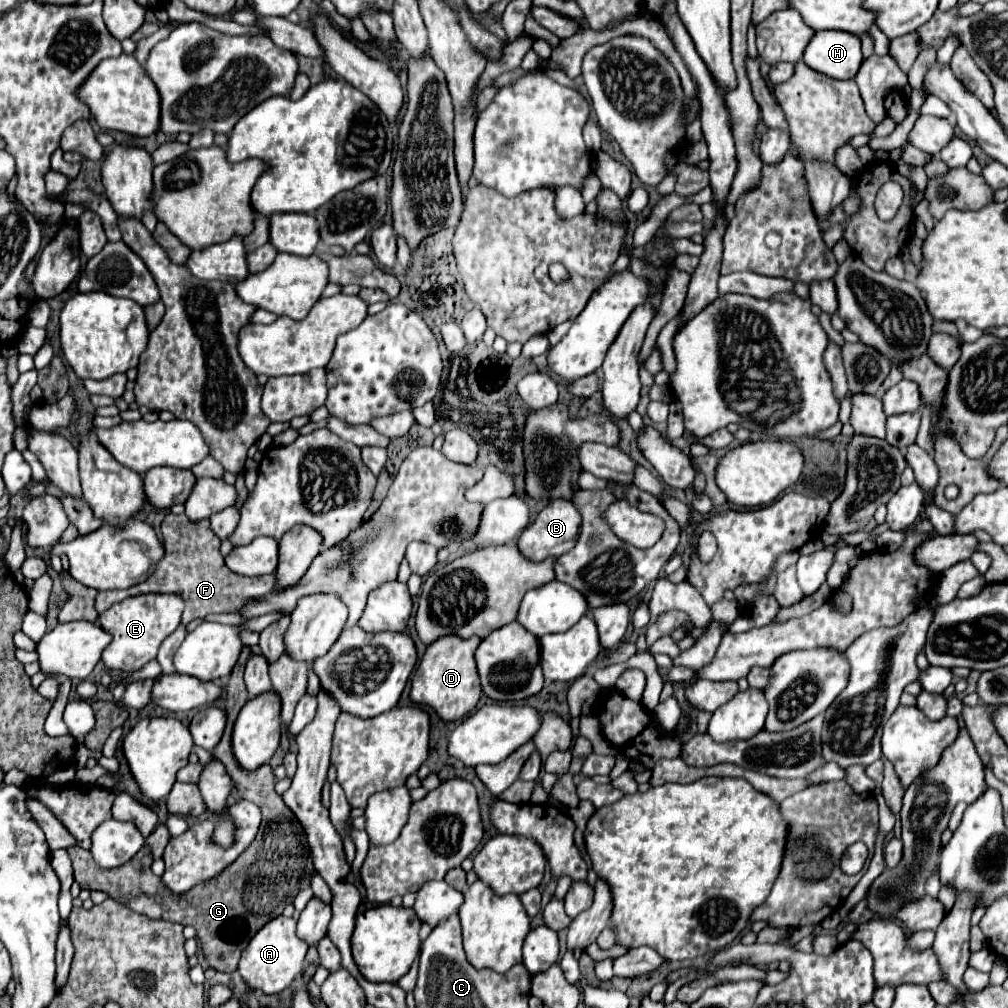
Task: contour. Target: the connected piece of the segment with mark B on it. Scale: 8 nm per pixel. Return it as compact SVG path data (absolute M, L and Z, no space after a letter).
M557 499L551 501L537 517L533 523L529 523L523 533L517 539L517 547L521 551L521 555L529 561L543 561L547 557L559 557L565 551L571 551L571 547L575 547L577 541L577 533L581 527L581 513L577 511L577 507L569 501Z

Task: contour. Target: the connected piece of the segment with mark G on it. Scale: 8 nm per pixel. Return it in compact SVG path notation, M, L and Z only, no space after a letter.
M243 647L241 657L229 677L227 699L223 707L227 711L227 727L225 727L223 739L213 749L213 755L227 767L227 773L237 785L239 797L253 801L263 811L263 821L255 841L235 859L235 863L231 863L215 879L207 879L207 883L199 883L199 887L193 887L183 895L171 895L171 891L163 887L161 877L153 875L151 871L153 857L147 845L131 861L115 869L99 869L91 853L85 849L75 849L75 853L69 853L75 869L75 881L81 885L81 889L105 891L111 899L117 899L119 903L131 907L133 911L153 919L167 919L173 923L193 925L197 929L197 937L203 941L205 963L223 973L233 973L237 969L241 951L247 947L251 937L267 921L281 915L285 905L291 903L295 895L309 885L309 879L311 879L309 871L313 869L311 853L303 837L301 825L295 819L281 819L277 823L277 813L291 813L291 811L283 803L281 795L275 793L273 769L269 765L263 765L255 771L243 771L235 763L235 757L231 753L231 731L241 707L249 699L243 683L243 667L249 653L251 651Z

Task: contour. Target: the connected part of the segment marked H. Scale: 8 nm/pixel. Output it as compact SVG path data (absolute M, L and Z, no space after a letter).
M817 31L807 43L803 63L827 77L853 79L863 63L861 41L845 31Z

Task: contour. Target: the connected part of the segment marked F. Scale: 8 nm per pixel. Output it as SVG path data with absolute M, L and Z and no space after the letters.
M169 513L161 523L161 535L163 535L163 549L165 555L159 561L159 567L155 567L153 575L149 575L147 581L123 589L123 591L99 591L97 595L97 611L107 611L113 603L123 601L133 595L141 593L177 593L185 599L185 617L183 625L191 623L193 619L201 619L209 613L235 613L243 603L251 599L259 599L271 591L275 585L275 575L261 575L261 577L243 577L235 575L227 569L223 555L219 553L219 537L213 535L209 527L209 519L201 521L189 521L185 515L173 515Z

